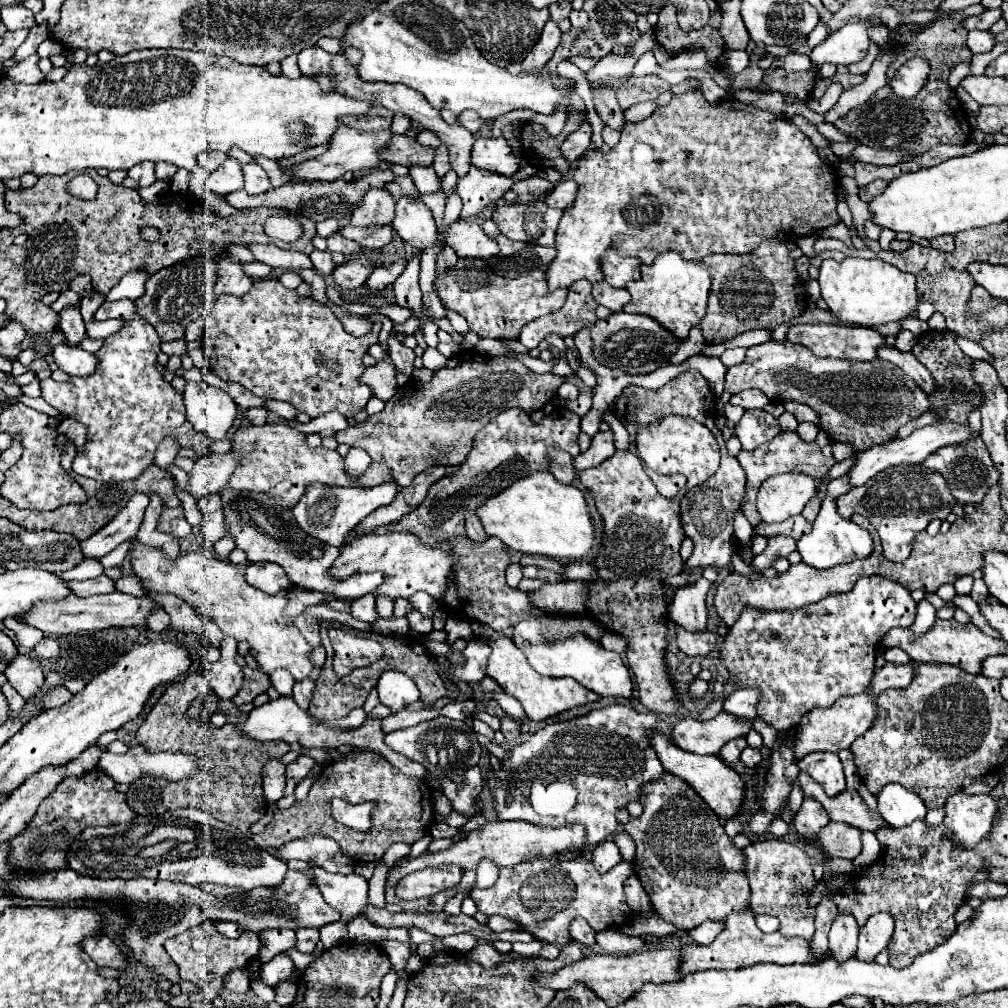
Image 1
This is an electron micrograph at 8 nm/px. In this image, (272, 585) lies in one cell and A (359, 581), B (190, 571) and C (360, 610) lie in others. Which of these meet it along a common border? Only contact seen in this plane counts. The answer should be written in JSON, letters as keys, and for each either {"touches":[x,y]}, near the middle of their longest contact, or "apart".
{"A":{"touches":[277,565]},"B":{"touches":[256,587]},"C":"apart"}

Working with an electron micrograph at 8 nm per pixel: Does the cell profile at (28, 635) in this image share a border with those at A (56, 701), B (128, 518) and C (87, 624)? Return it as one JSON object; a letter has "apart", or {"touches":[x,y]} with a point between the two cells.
{"A":"apart","B":"apart","C":{"touches":[32,626]}}

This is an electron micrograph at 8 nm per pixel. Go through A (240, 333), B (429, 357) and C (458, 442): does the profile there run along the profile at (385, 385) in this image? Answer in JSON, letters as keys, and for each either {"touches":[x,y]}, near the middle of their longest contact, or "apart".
{"A":{"touches":[365,384]},"B":"apart","C":{"touches":[392,395]}}

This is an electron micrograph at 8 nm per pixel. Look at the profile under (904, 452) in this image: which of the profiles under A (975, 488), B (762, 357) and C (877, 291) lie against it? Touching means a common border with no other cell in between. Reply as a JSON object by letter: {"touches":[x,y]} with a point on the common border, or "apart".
{"A":{"touches":[948,445]},"B":{"touches":[873,445]},"C":"apart"}

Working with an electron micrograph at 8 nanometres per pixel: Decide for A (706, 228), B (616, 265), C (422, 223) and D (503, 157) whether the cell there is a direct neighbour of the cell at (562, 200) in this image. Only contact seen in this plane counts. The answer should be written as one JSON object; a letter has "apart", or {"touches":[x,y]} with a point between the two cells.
{"A":{"touches":[575,194]},"B":"apart","C":"apart","D":"apart"}

